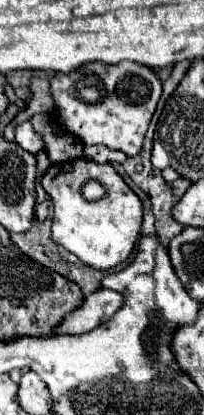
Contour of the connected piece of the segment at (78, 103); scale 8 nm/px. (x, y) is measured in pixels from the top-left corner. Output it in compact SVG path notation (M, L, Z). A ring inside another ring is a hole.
M90 61L76 71L56 73L50 79L50 95L56 105L58 123L84 145L106 145L108 149L118 149L134 157L142 149L150 117L162 95L162 81L154 69L142 63L120 61L108 65Z

